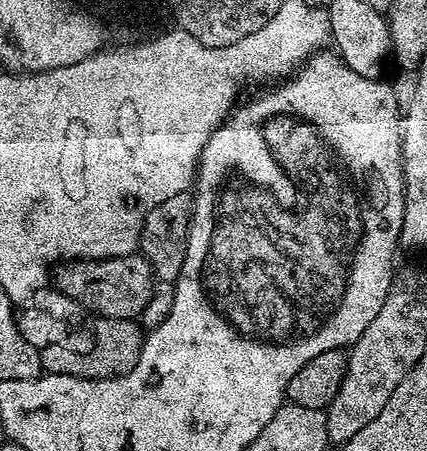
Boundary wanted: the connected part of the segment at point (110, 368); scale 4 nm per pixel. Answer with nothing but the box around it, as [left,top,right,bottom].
[40,316,146,380]

